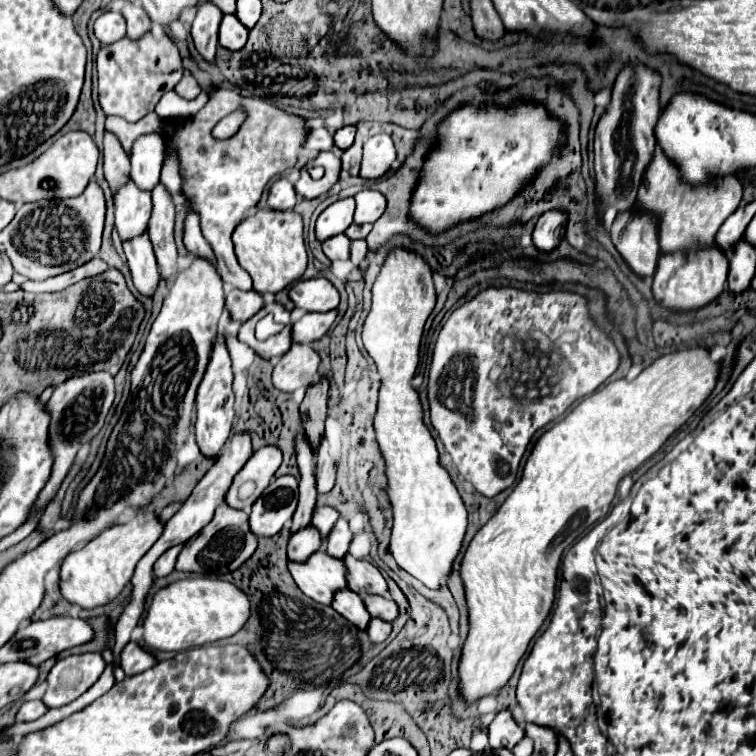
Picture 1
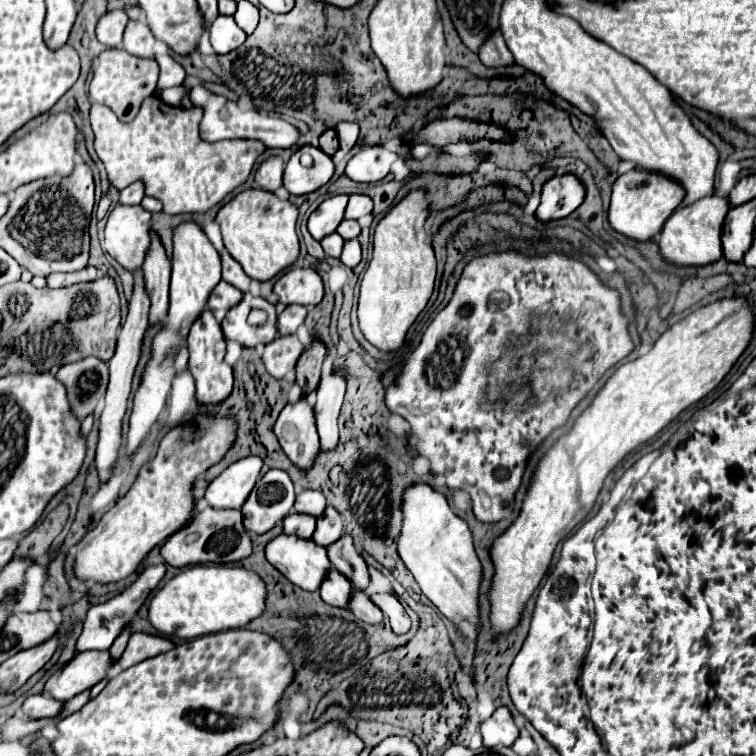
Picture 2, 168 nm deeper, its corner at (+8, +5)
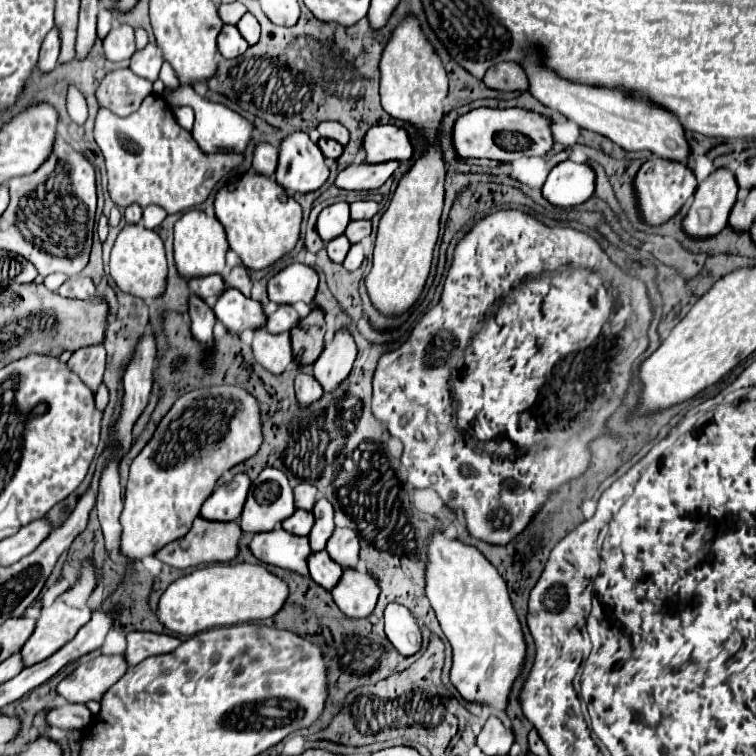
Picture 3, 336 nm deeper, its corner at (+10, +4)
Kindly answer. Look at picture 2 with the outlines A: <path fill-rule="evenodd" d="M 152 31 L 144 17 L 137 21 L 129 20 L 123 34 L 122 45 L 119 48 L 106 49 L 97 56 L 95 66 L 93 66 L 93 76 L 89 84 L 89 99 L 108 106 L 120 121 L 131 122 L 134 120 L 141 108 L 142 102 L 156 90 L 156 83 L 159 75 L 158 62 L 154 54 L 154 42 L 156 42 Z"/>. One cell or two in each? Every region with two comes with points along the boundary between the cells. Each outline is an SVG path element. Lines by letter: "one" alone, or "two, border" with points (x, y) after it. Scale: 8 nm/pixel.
A: two, border (120, 48), (131, 55), (154, 59)

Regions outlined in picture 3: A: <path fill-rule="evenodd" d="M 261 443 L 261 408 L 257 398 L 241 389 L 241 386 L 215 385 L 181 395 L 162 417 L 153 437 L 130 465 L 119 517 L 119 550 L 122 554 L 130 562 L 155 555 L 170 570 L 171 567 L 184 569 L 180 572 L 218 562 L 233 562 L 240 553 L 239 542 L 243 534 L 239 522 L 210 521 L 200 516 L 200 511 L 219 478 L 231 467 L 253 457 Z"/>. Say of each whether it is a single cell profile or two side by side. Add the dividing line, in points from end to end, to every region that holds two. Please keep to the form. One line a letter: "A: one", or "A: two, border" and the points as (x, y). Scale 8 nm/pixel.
A: two, border (199, 516), (182, 536), (168, 542), (155, 554)

